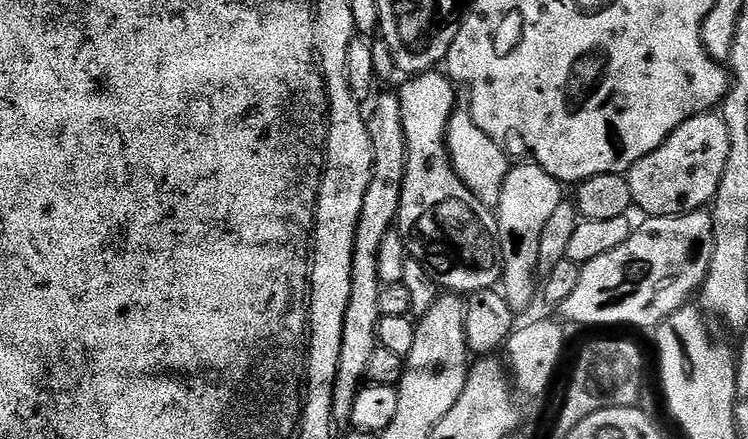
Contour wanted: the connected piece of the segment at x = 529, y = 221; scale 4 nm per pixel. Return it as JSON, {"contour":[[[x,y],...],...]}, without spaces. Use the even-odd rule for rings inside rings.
{"contour":[[[520,162],[509,167],[508,177],[502,186],[500,202],[496,205],[496,221],[500,231],[500,253],[504,259],[502,269],[502,293],[514,310],[528,308],[538,296],[538,269],[542,230],[550,222],[550,214],[562,203],[561,181],[556,180],[537,164]],[[537,276],[537,280],[536,280]]]}

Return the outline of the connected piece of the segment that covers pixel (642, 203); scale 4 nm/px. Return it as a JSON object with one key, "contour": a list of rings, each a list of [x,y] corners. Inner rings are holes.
{"contour":[[[715,111],[704,112],[678,126],[646,158],[628,169],[626,179],[630,186],[632,203],[641,208],[645,217],[681,216],[684,212],[699,212],[711,205],[716,196],[722,170],[726,170],[726,157],[730,154],[730,130],[726,130],[723,115]]]}

